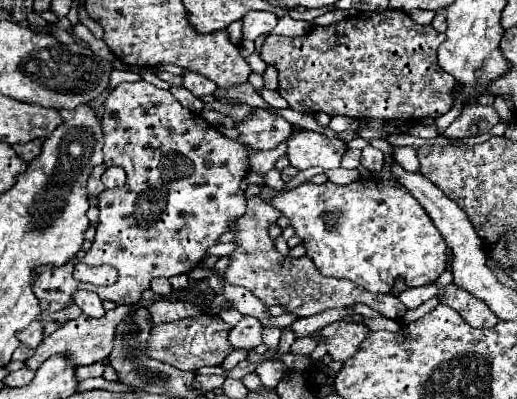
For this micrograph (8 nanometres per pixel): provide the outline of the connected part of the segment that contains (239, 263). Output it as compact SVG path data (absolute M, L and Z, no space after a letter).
M252 196L246 200L246 214L242 218L238 218L238 222L232 226L238 230L238 238L236 238L236 242L240 244L238 250L246 250L246 252L234 252L232 254L232 262L224 274L224 280L228 284L244 286L256 298L260 298L266 306L280 304L288 312L292 312L300 318L318 314L318 312L328 310L328 308L348 308L354 302L364 302L370 308L384 314L386 318L402 320L402 316L406 314L406 306L396 296L370 294L368 290L362 290L360 286L356 286L350 280L326 278L316 270L314 262L310 262L310 258L306 258L306 256L302 256L302 258L282 256L274 248L274 244L268 236L270 224L274 224L278 218L280 218L278 210L274 210L274 206L270 206L260 196Z

